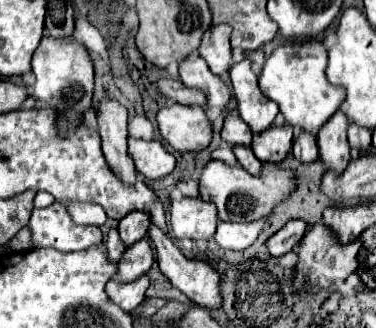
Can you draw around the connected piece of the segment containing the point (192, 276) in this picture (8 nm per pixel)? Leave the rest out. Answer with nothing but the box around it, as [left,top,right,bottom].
[147,224,221,308]

